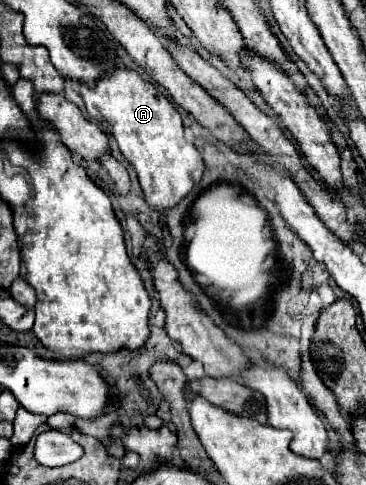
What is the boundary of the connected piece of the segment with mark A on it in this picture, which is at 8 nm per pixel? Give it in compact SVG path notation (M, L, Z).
M116 70L96 82L96 88L82 86L82 98L90 116L106 124L118 142L124 158L134 166L144 200L154 210L176 208L190 190L202 180L204 160L196 146L184 140L180 112L164 92L152 82L142 80L132 70Z

